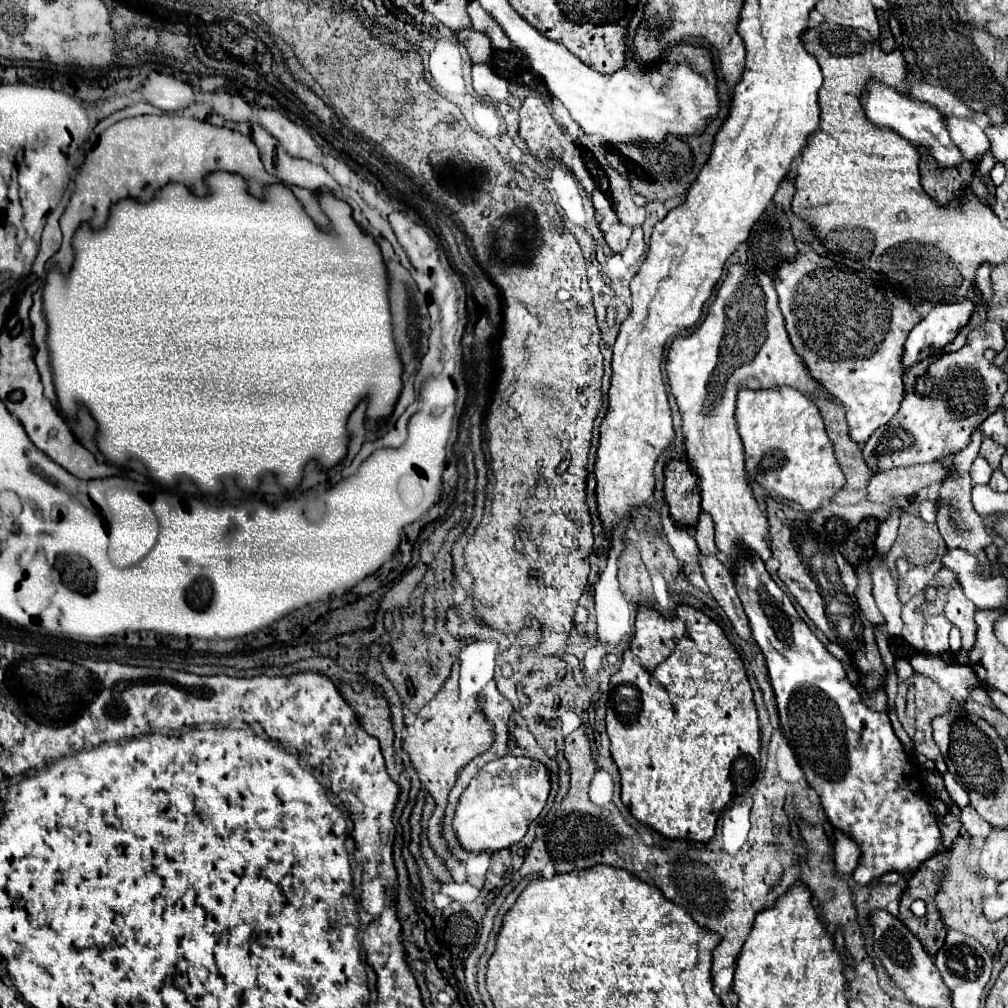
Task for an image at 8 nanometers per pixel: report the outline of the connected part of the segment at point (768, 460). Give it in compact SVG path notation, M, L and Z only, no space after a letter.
M741 390L735 420L745 448L747 478L769 490L773 498L799 504L805 512L813 512L821 506L823 498L831 498L843 486L843 472L835 462L823 418L817 406L799 390Z

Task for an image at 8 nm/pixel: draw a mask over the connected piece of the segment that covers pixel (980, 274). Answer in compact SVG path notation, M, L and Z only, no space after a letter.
M983 263L976 272L975 286L979 288L981 294L989 296L991 294L991 284L989 284L989 274L991 274L992 265Z

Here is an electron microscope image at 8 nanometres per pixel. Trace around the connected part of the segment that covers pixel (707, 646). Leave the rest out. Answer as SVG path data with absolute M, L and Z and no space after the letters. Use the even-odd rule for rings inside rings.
M641 606L637 612L637 624L631 644L625 648L623 664L611 678L611 690L609 690L609 702L607 702L607 734L611 738L611 758L619 768L621 774L621 802L629 808L633 818L637 822L643 822L645 826L651 826L659 834L671 840L693 840L707 844L715 834L715 824L719 818L719 812L739 794L747 792L747 784L753 784L757 778L759 768L759 722L757 722L757 710L753 706L753 692L747 682L745 668L733 648L733 644L725 638L723 630L705 614L689 608L689 606L677 606L675 618L667 620L659 612Z

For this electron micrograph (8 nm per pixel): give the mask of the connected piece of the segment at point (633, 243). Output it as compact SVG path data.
M635 228L633 234L631 234L631 238L629 238L629 244L627 244L625 252L623 252L623 262L625 262L625 266L637 264L637 262L639 262L639 256L643 254L643 250L645 250L643 230L641 230L641 228Z

